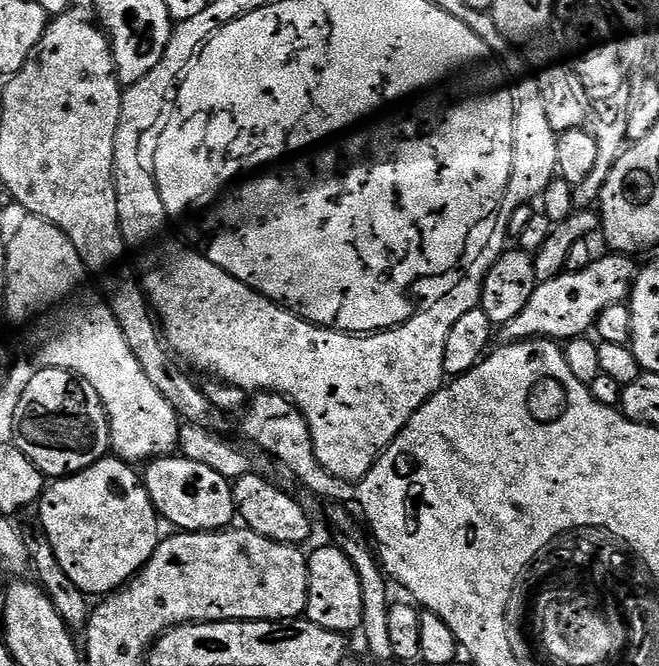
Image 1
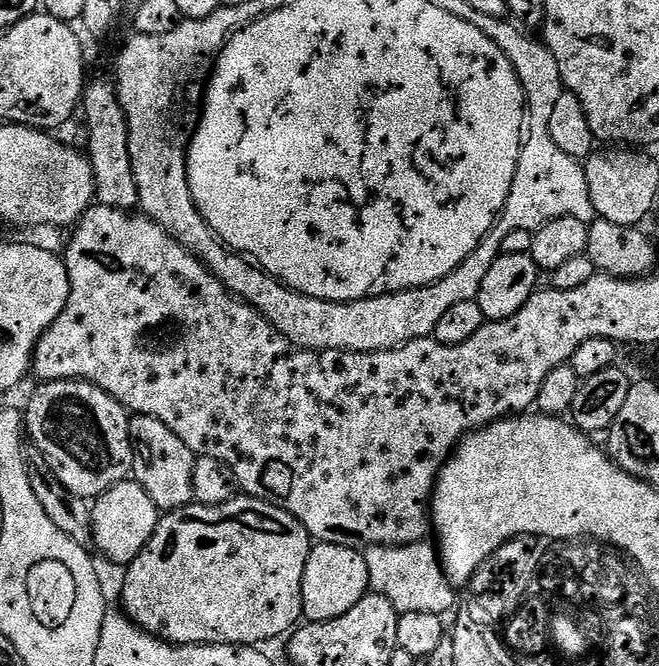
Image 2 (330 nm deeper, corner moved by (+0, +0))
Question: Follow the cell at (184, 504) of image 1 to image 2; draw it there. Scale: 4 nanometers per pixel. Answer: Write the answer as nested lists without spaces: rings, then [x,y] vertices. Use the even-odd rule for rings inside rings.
[[[133,415],[128,421],[128,433],[132,439],[131,475],[136,483],[142,486],[142,490],[146,490],[146,494],[150,494],[156,509],[161,513],[173,512],[179,508],[187,508],[189,504],[193,503],[194,466],[198,457],[190,450],[190,446],[186,446],[186,442],[182,442],[182,438],[178,438],[178,434],[174,434],[174,430],[170,430],[162,422],[149,416]]]

